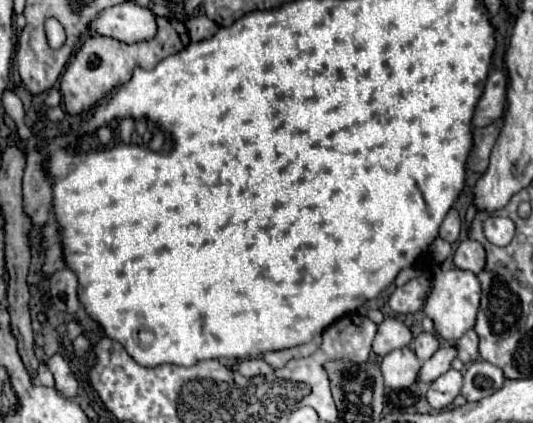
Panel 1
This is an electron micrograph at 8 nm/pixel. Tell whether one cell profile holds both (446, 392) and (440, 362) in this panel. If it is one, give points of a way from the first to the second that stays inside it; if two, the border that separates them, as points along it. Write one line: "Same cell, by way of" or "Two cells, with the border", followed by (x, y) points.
Two cells, with the border (426, 386), (429, 386), (442, 374), (452, 369)

